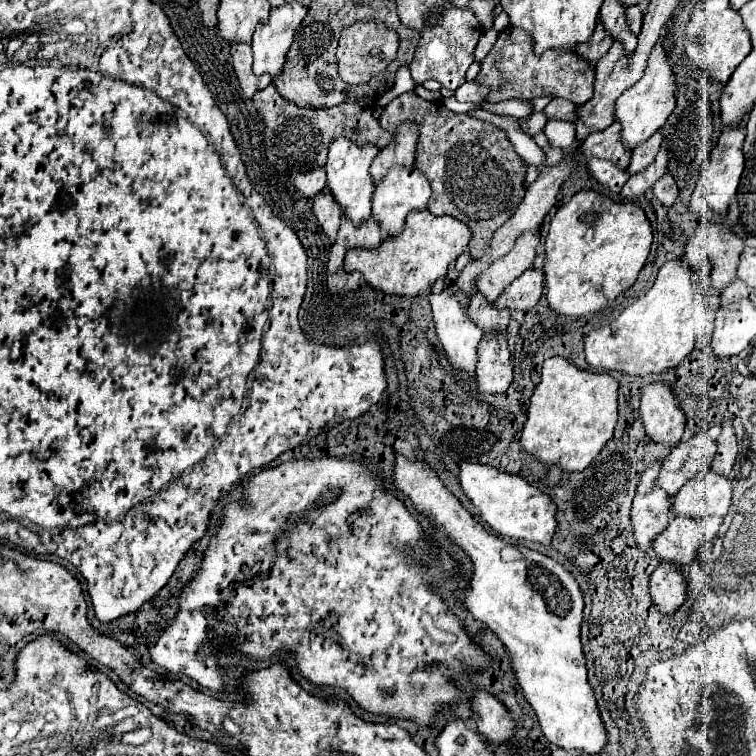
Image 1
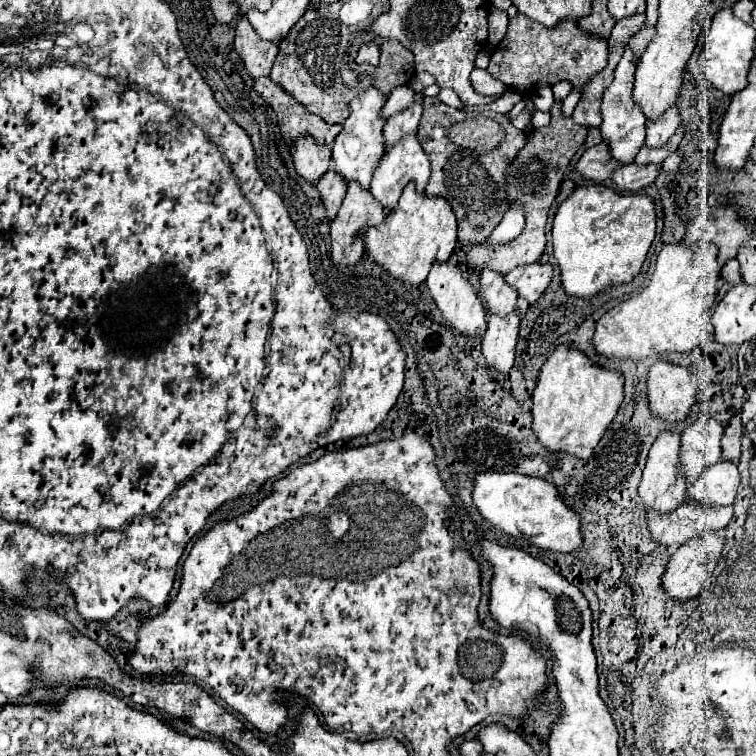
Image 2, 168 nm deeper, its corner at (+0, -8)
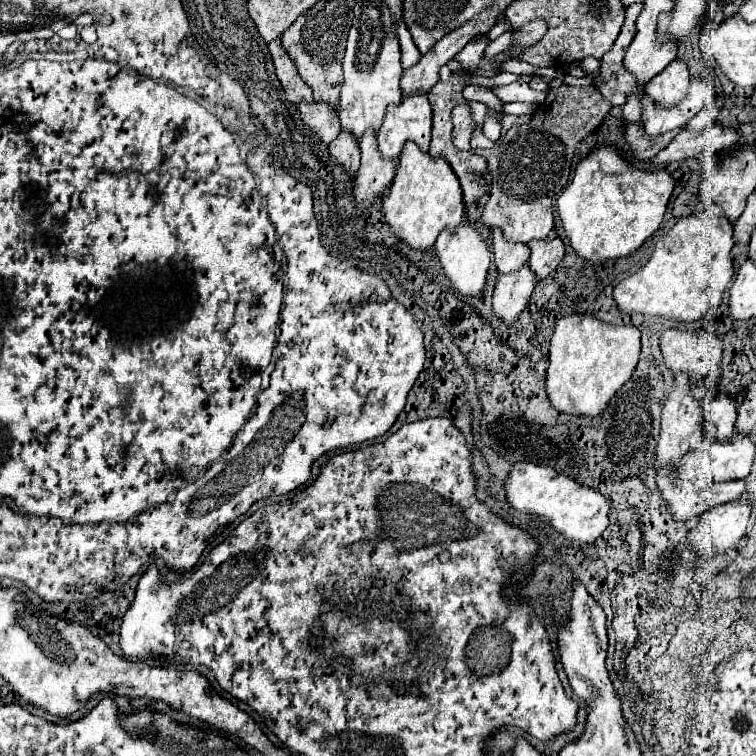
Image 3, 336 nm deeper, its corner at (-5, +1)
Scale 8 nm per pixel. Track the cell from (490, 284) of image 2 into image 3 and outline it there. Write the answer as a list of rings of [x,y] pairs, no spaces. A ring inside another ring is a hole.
[[[500,228],[492,232],[492,240],[494,240],[494,260],[500,274],[510,274],[510,270],[518,270],[518,266],[524,266],[528,262],[530,258],[528,244],[508,242]]]

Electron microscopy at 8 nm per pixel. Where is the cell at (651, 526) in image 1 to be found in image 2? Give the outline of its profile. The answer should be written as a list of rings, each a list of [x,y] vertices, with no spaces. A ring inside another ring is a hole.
[[[663,431],[649,451],[647,465],[643,469],[643,477],[639,483],[639,497],[641,497],[647,513],[651,513],[651,511],[661,513],[661,515],[671,513],[685,501],[687,487],[685,487],[685,479],[683,479],[681,471],[677,471],[677,455],[679,455],[679,435]]]

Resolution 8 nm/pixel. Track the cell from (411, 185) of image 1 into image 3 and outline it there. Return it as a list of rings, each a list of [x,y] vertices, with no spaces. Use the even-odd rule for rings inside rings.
[[[414,92],[404,96],[400,104],[386,108],[384,122],[378,130],[380,152],[398,162],[406,140],[416,142],[422,150],[428,150],[432,128],[432,108],[428,96]]]

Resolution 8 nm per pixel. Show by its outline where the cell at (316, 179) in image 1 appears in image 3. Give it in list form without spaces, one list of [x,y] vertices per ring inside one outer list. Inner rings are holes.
[[[302,102],[298,108],[302,112],[304,124],[320,136],[322,146],[328,146],[340,134],[342,126],[336,106],[330,106],[328,102]]]

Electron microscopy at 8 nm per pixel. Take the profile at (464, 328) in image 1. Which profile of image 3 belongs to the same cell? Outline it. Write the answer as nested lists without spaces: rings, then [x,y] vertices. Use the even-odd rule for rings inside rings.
[[[464,218],[454,228],[454,232],[442,230],[442,234],[438,236],[434,248],[436,248],[436,254],[442,262],[442,268],[444,268],[446,276],[454,284],[454,288],[464,296],[480,296],[480,292],[484,288],[484,282],[486,282],[488,266],[490,266],[490,250],[488,250],[486,240],[480,236],[476,224],[470,222],[468,218]]]

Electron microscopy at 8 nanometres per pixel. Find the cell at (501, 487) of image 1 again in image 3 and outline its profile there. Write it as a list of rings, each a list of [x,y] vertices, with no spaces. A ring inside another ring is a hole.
[[[526,462],[516,464],[506,480],[506,498],[516,510],[544,518],[546,524],[550,524],[570,540],[594,542],[610,526],[610,498],[594,492],[584,484],[578,484],[576,480],[548,466]]]

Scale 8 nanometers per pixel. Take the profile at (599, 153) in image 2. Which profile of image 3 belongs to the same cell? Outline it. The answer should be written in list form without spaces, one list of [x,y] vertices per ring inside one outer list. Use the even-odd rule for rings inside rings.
[[[630,124],[630,126],[626,126],[626,140],[628,140],[628,144],[630,144],[630,156],[632,156],[634,160],[650,160],[650,158],[654,158],[668,142],[672,142],[674,136],[678,136],[684,129],[685,126],[667,134],[660,134],[660,136],[648,138],[646,132],[644,132],[644,126]]]

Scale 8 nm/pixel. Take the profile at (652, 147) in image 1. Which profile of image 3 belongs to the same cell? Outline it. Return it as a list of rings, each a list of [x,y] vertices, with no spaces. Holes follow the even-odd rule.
[[[676,58],[674,62],[670,62],[670,66],[666,66],[666,70],[656,74],[646,84],[646,92],[650,94],[650,98],[654,98],[654,102],[662,106],[674,106],[686,96],[688,84],[690,84],[688,64]]]

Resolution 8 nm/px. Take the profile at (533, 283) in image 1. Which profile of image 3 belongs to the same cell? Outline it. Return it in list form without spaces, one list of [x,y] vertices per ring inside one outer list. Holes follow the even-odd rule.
[[[558,236],[544,238],[544,240],[530,240],[530,268],[534,270],[536,278],[542,280],[550,274],[564,256],[564,244]]]

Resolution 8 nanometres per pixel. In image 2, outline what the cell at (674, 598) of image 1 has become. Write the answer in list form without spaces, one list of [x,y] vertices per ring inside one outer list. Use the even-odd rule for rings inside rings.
[[[709,533],[709,547],[705,545],[705,539],[703,537],[697,537],[697,539],[691,539],[685,547],[679,547],[669,563],[667,563],[667,569],[661,577],[661,585],[663,585],[663,591],[669,599],[677,601],[677,603],[685,603],[689,599],[695,599],[703,587],[703,583],[709,579],[709,573],[715,569],[717,565],[717,559],[721,555],[721,549],[723,549],[723,543],[725,543],[725,537],[721,533]]]

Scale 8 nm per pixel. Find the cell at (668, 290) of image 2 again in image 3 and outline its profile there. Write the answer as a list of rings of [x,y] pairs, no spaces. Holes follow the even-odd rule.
[[[700,212],[698,216],[684,216],[680,218],[672,230],[656,242],[654,254],[650,260],[634,274],[624,278],[614,288],[614,300],[622,312],[640,312],[650,316],[664,316],[664,318],[676,318],[694,322],[702,318],[712,306],[718,306],[722,300],[722,294],[734,276],[734,262],[732,262],[732,248],[734,248],[734,224],[724,214],[712,214],[712,212]]]

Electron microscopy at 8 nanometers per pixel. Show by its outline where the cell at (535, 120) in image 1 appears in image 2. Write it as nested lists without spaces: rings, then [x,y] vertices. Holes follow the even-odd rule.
[[[541,87],[541,90],[537,90],[531,98],[533,99],[533,103],[536,109],[541,110],[543,112],[549,112],[555,99],[551,87]]]

